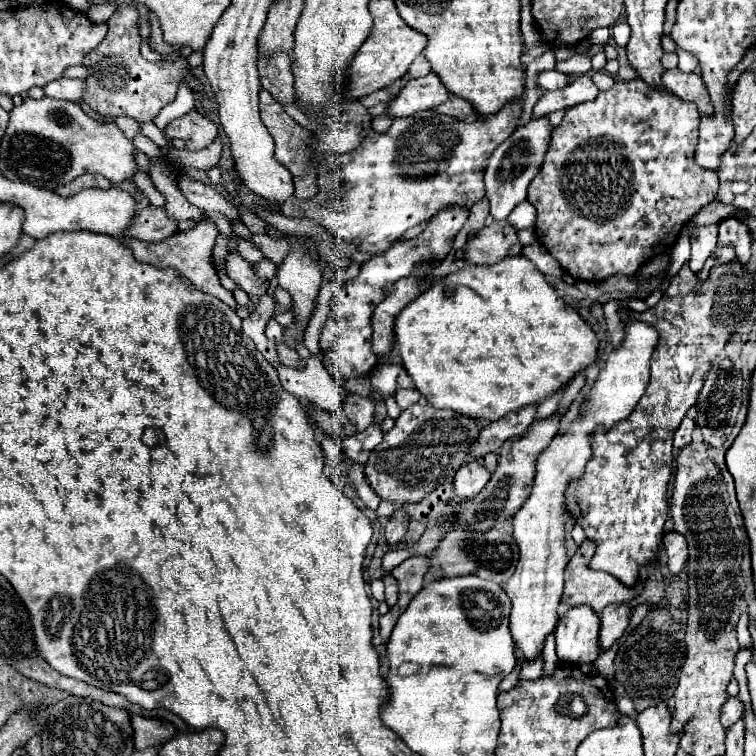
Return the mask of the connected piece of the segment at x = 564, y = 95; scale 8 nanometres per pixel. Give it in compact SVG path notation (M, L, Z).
M579 76L575 80L571 80L567 86L553 90L553 92L545 92L539 102L533 108L533 116L543 116L561 108L571 108L575 104L587 102L587 100L595 100L597 96L597 86L591 82L589 76Z

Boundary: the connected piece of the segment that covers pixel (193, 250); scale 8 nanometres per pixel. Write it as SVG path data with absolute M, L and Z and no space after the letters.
M203 220L203 222L197 222L197 226L193 230L175 232L173 236L169 236L161 242L143 242L143 240L137 240L137 238L131 238L131 236L119 238L119 240L127 248L133 250L133 256L139 262L147 262L147 264L153 264L157 268L173 268L173 270L181 272L185 278L189 278L201 292L207 292L207 294L223 300L227 306L235 308L237 302L235 302L233 294L219 284L219 278L217 278L217 272L215 272L215 266L213 266L213 258L211 258L211 250L213 250L217 234L219 234L219 230L215 228L215 224Z

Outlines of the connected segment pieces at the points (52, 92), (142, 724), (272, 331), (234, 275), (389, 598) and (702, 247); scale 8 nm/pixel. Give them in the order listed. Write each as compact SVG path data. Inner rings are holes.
M59 78L49 82L45 88L45 96L49 98L61 98L61 100L71 100L77 104L83 104L83 90L85 90L85 82L77 80L77 78Z
M131 716L131 726L133 726L135 748L139 750L149 748L149 744L159 744L175 734L175 726L171 722L163 722L155 718Z
M269 320L269 324L267 324L267 328L265 328L265 334L267 334L267 338L271 340L271 342L275 342L275 344L281 344L283 342L283 326L277 322L277 320Z
M231 250L227 254L225 272L241 290L245 290L251 296L261 296L267 292L267 282L261 282L255 276L253 266L239 254L239 250Z
M387 574L387 576L383 576L383 582L385 582L385 602L389 606L395 606L397 604L397 596L399 596L397 580L391 574Z
M701 226L691 232L691 260L689 268L699 272L705 260L713 254L717 246L717 226Z

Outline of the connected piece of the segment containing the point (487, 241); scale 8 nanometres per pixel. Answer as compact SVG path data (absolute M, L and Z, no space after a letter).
M493 222L477 232L465 244L465 258L469 264L497 264L507 256L519 256L523 244L517 238L517 230L507 222Z

